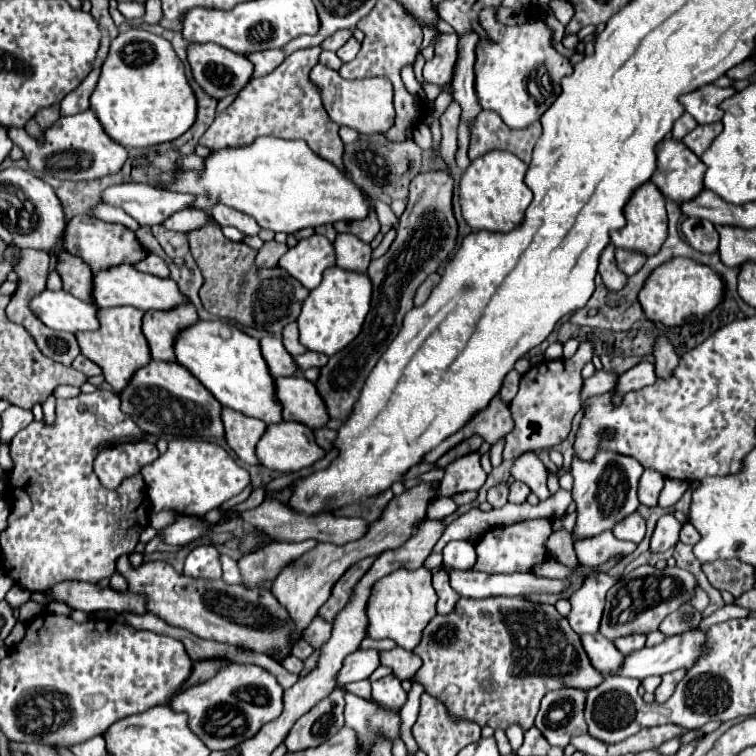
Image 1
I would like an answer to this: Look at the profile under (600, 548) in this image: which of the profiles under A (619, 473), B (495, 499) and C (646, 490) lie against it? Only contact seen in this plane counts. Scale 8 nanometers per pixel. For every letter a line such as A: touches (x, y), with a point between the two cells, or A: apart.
A: touches (593, 535)
B: apart
C: apart

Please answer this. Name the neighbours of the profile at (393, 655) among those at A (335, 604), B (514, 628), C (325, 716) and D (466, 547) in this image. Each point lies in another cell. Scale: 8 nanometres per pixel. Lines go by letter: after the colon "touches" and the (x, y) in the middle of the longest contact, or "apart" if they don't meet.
A: apart
B: touches (421, 663)
C: apart
D: apart

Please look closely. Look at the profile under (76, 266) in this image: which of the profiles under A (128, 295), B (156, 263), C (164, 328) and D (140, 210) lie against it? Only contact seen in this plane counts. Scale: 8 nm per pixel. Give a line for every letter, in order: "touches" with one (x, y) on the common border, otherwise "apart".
A: touches (92, 289)
B: apart
C: apart
D: apart

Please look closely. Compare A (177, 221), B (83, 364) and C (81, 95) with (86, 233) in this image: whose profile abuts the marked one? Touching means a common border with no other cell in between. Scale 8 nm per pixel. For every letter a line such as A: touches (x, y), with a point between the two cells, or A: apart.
A: apart
B: apart
C: apart

